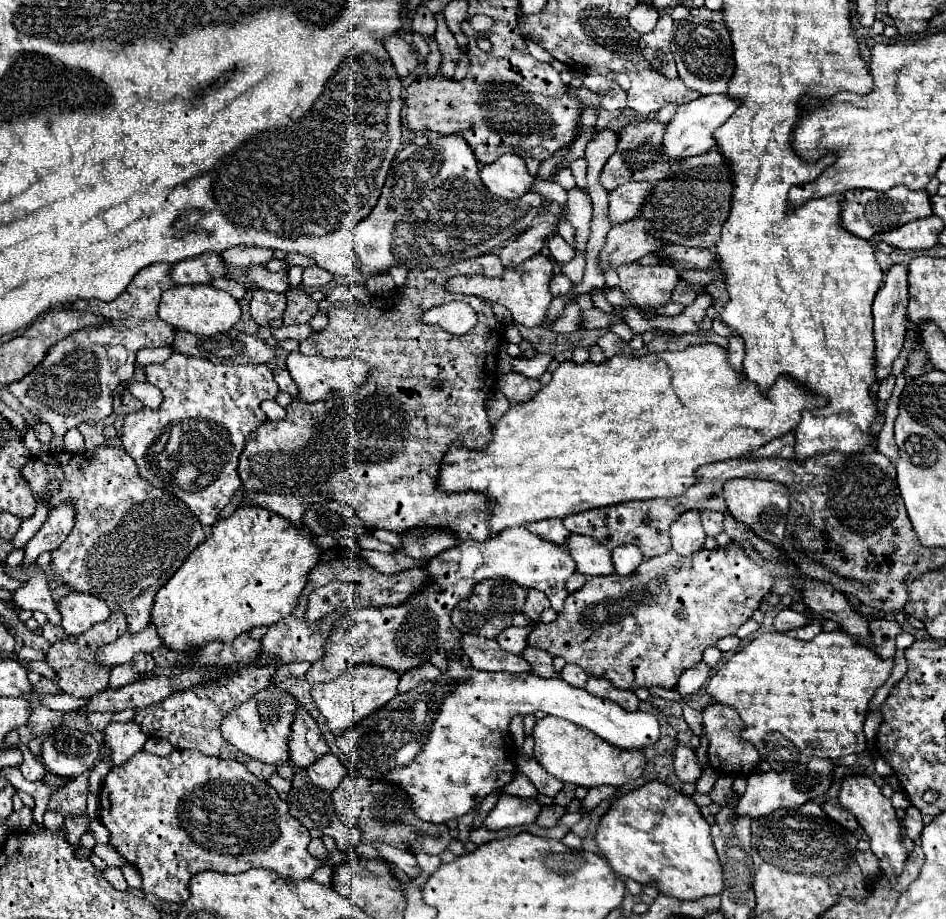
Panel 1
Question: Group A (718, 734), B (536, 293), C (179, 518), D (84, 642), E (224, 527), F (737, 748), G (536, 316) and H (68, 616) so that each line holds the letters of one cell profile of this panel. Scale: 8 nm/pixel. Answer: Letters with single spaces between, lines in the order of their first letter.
A F
B G
C
D
E
H

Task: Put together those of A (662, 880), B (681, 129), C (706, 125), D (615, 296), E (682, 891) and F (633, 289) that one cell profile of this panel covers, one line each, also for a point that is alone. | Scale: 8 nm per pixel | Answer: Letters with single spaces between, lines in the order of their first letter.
A E
B C
D
F

